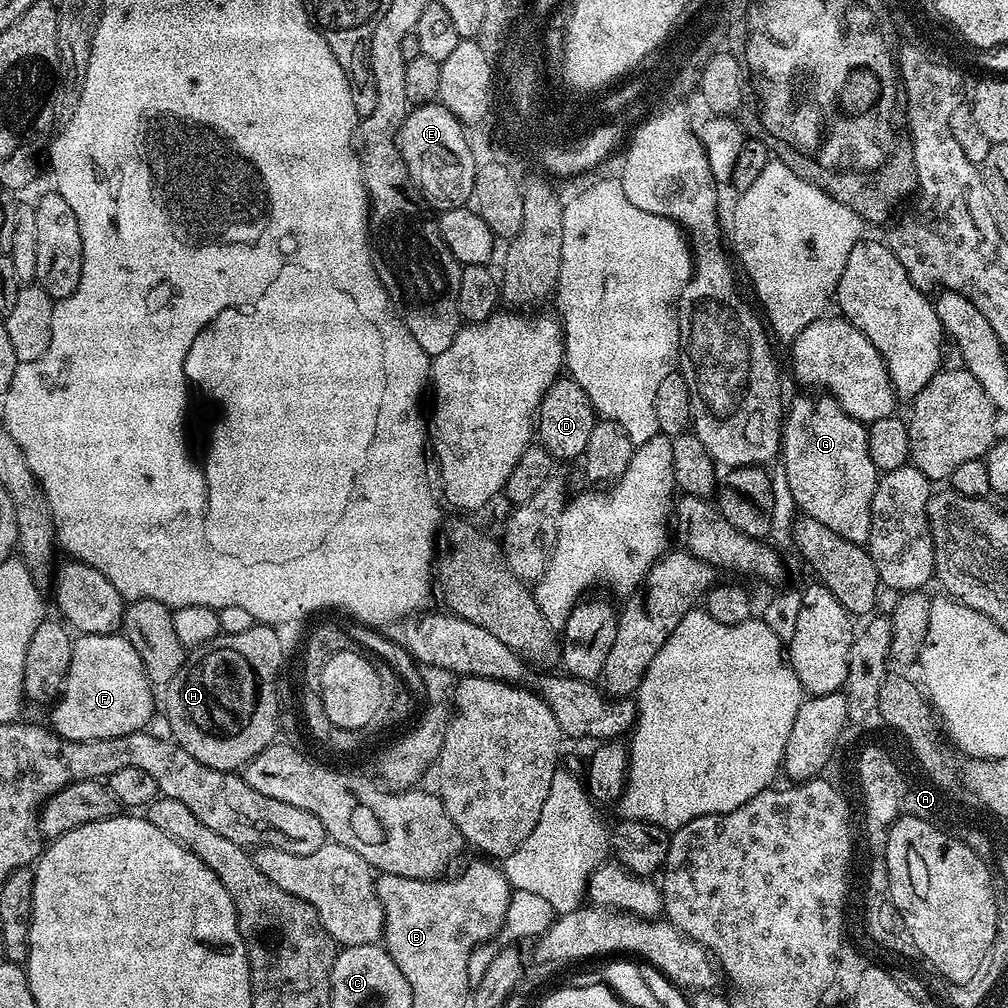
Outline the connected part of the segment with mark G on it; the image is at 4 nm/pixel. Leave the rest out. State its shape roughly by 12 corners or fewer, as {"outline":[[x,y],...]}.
{"outline":[[796,396],[782,424],[803,515],[867,545],[878,469],[835,396]]}

